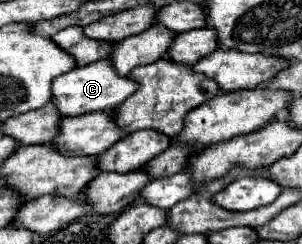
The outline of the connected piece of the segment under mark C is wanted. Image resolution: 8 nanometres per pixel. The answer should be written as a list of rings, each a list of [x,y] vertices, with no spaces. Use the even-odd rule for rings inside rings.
[[[98,60],[96,64],[88,64],[88,68],[72,68],[70,72],[54,78],[50,102],[56,106],[60,116],[80,116],[80,114],[88,114],[88,112],[110,112],[118,104],[122,104],[134,90],[136,90],[136,82],[128,80],[126,76],[118,76],[116,70],[112,68],[112,64],[108,64],[108,60]]]

